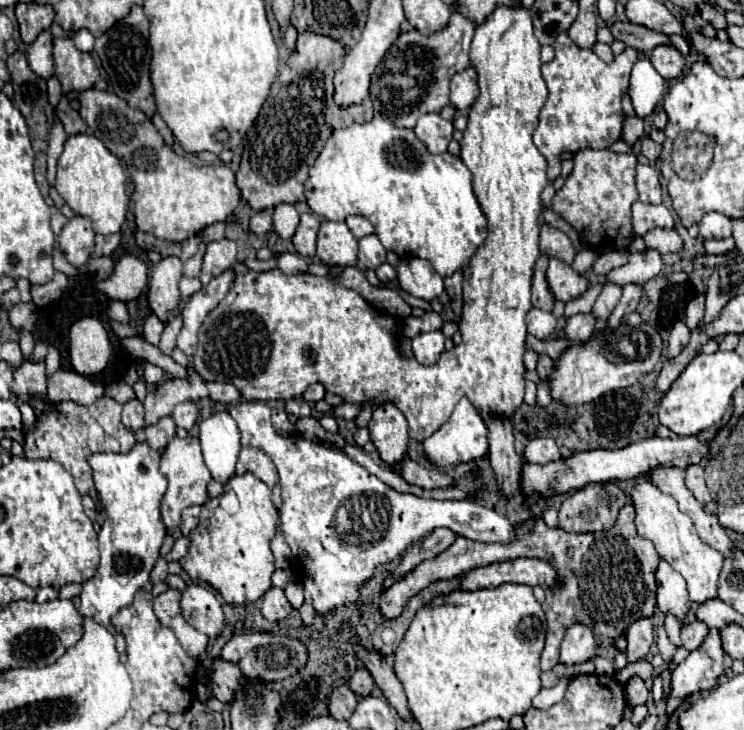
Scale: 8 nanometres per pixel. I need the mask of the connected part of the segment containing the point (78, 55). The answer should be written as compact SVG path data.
M71 37L53 39L53 59L55 59L55 77L61 81L63 91L85 91L95 85L99 71L89 53L83 53L75 47Z

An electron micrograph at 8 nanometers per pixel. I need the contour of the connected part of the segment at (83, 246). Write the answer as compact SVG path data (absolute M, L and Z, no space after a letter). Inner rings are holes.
M73 217L67 221L63 231L57 237L57 243L65 255L65 259L73 267L83 267L87 259L93 253L93 229L91 229L91 219L89 217Z

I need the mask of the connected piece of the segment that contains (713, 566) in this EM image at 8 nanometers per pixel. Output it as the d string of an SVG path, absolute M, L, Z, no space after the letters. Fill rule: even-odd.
M639 481L633 487L631 501L635 507L635 525L639 535L653 541L657 553L685 577L689 599L695 603L715 599L719 593L719 569L723 569L725 559L719 551L703 545L699 535L695 533L693 521L677 509L677 501L649 481Z

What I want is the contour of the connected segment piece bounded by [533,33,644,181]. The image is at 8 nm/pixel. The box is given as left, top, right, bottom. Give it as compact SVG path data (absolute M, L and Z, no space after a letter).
M561 33L555 43L553 61L543 65L543 79L549 89L549 99L541 109L539 125L533 133L537 149L545 155L549 169L549 181L555 181L561 175L559 153L581 149L607 149L617 139L621 139L623 122L626 118L622 111L622 95L628 89L631 69L638 59L644 56L625 49L615 57L611 65L603 63L593 49L577 47L567 33Z

